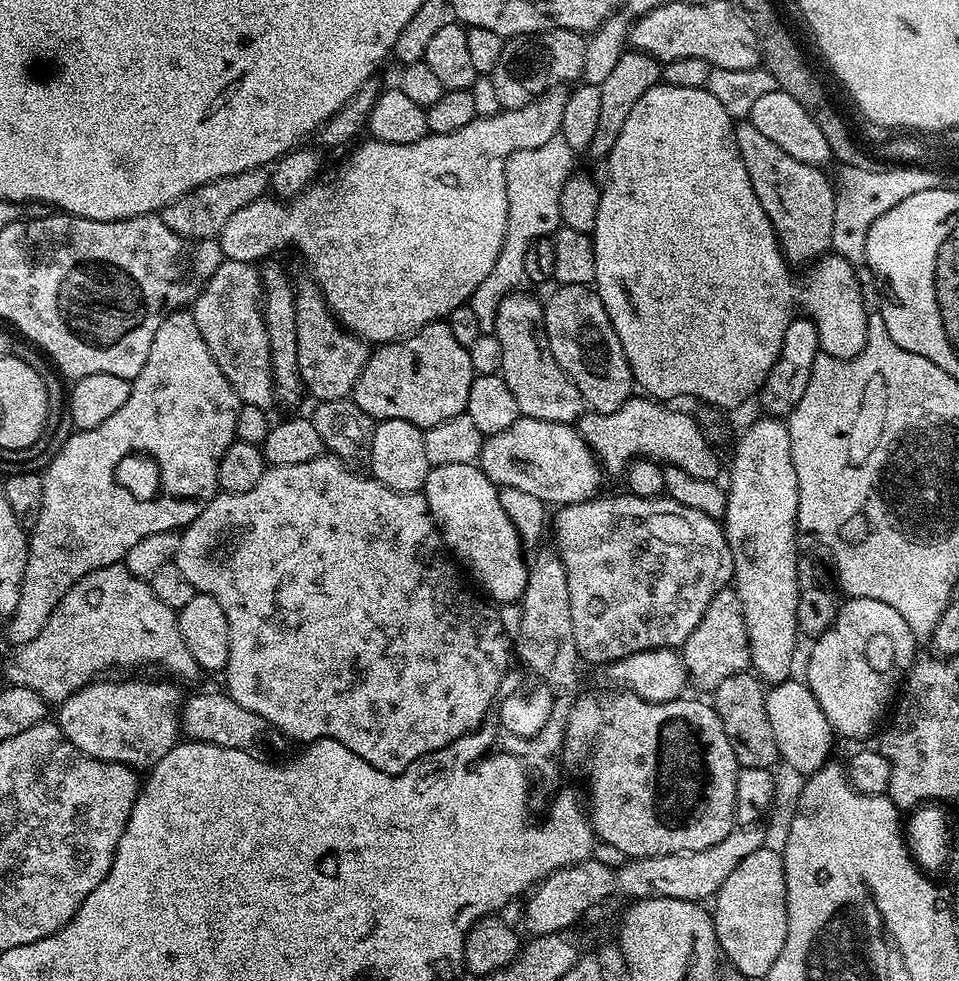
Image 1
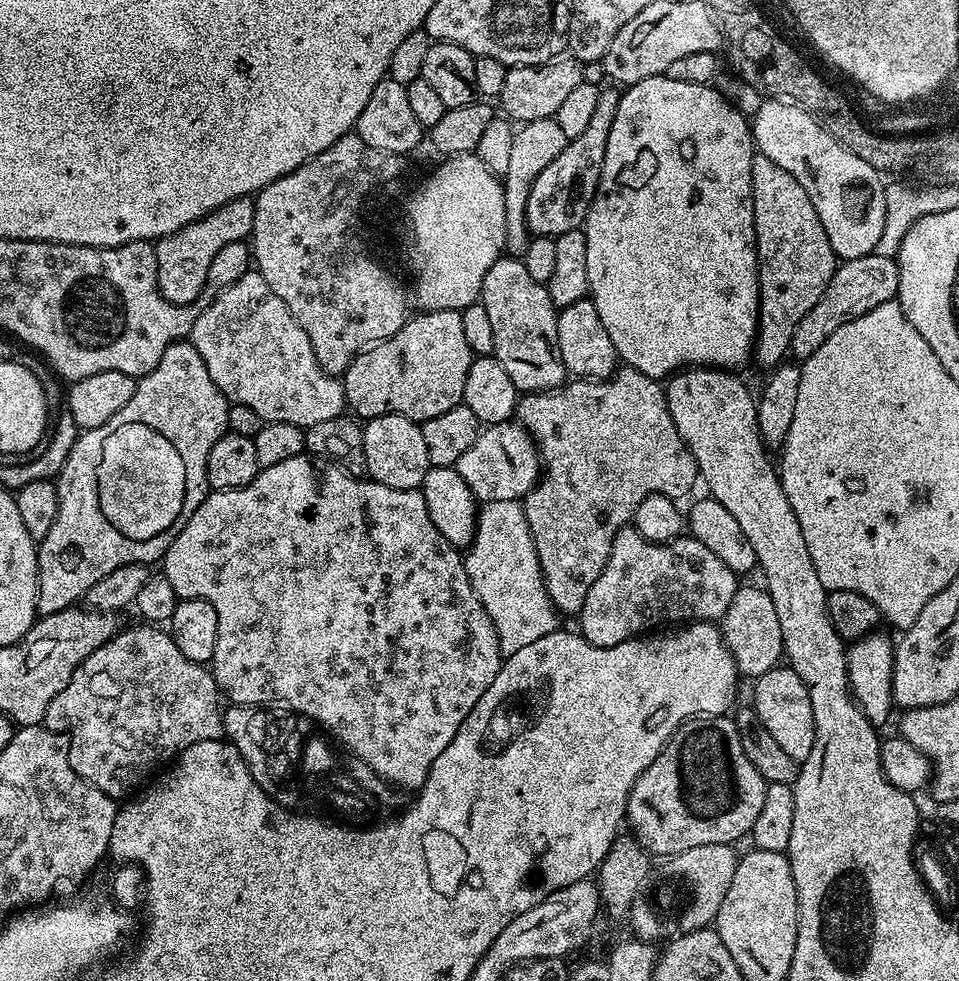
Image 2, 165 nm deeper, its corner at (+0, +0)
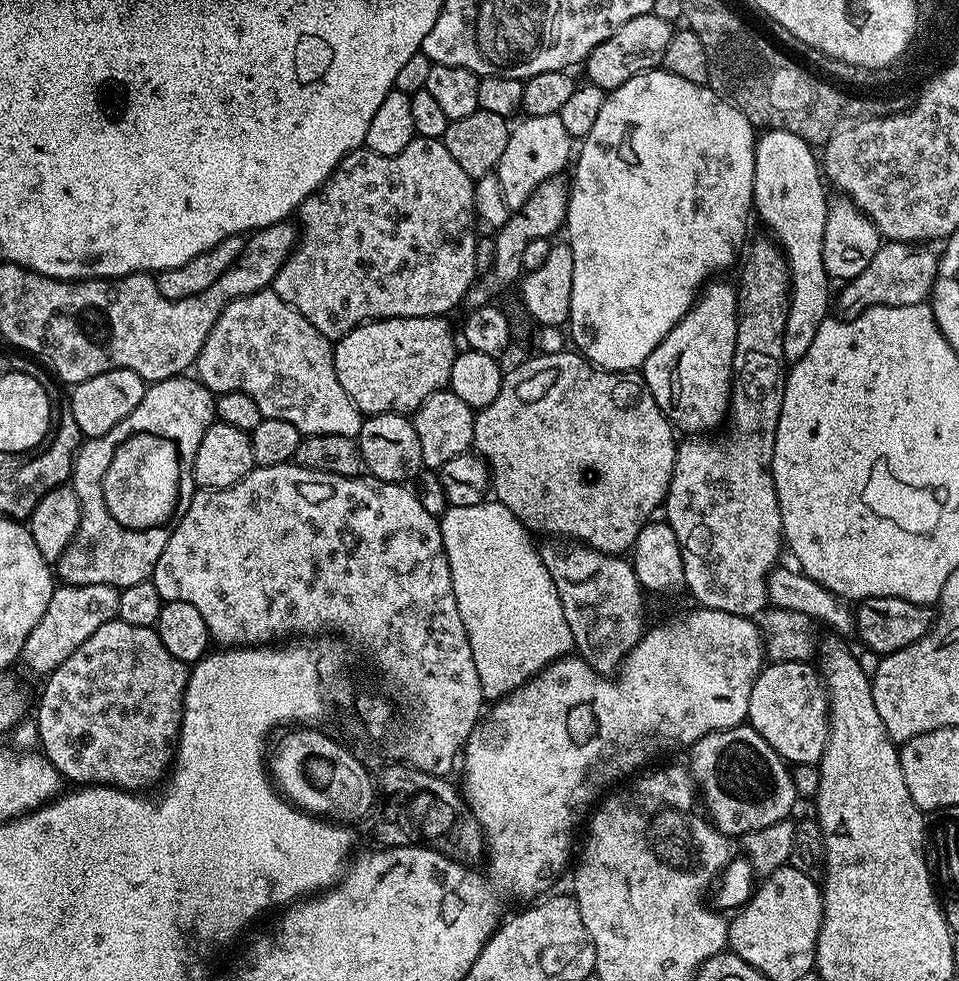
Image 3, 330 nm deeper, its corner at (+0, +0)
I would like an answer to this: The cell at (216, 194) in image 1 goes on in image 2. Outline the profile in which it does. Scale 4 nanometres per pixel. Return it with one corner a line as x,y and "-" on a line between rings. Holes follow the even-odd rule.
243,196
226,202
221,208
214,210
211,216
198,220
194,224
187,224
173,236
164,236
155,241
156,281
162,296
174,305
186,305
196,300
209,274
214,254
232,240
251,237
253,218
254,203
249,197

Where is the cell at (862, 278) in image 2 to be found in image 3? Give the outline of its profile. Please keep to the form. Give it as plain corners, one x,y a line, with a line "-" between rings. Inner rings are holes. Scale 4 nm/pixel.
889,240
881,246
862,274
843,285
834,304
840,308
863,310
874,306
914,306
925,303
936,280
937,253
916,242

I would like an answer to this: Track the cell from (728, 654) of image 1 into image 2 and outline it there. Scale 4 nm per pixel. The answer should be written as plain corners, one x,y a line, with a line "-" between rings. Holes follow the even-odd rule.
748,584
737,587
734,598
719,621
718,627
724,636
724,644
736,663
737,673
741,677
755,678
766,674
781,663
784,656
782,642
782,622
774,610
774,602
763,587

